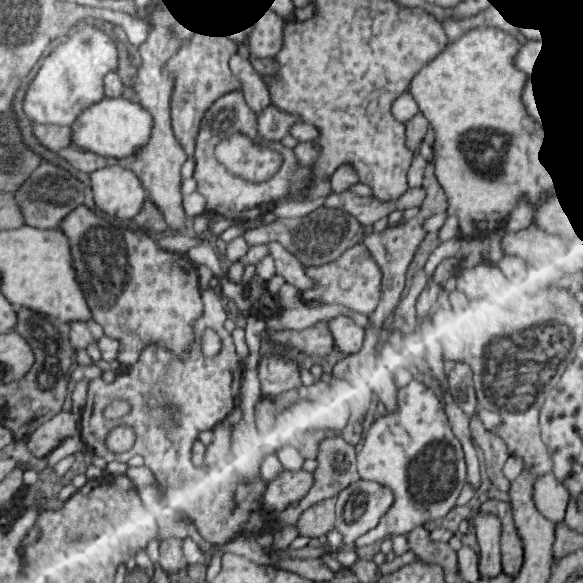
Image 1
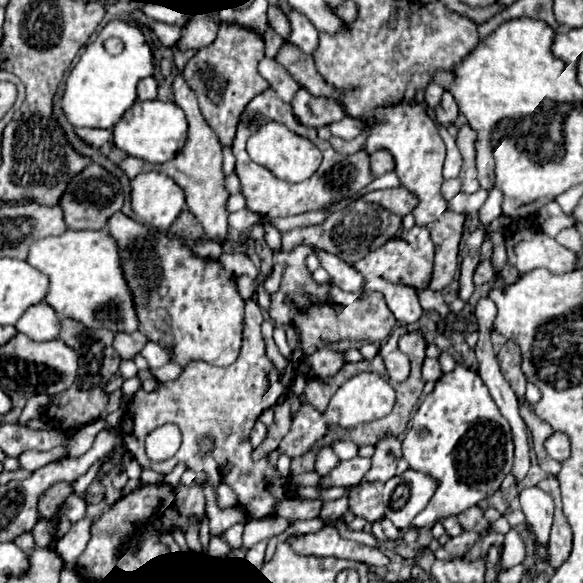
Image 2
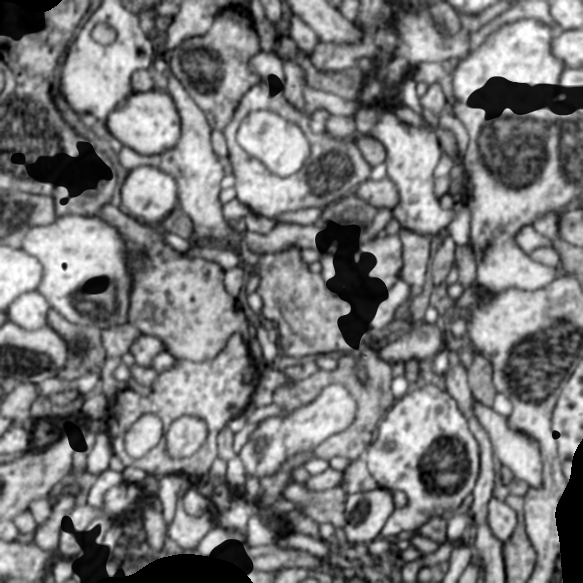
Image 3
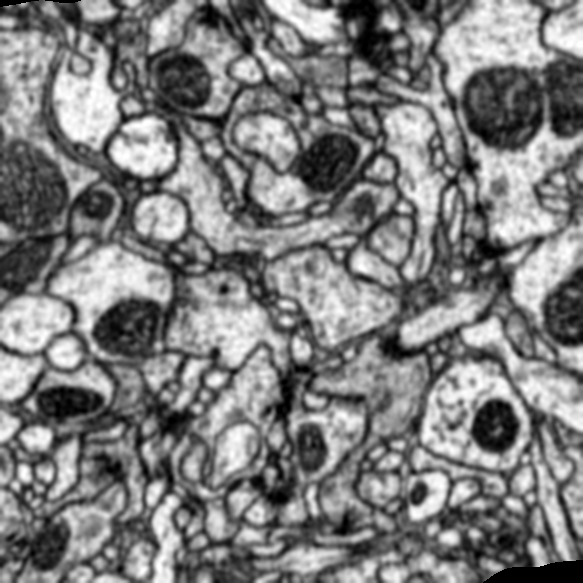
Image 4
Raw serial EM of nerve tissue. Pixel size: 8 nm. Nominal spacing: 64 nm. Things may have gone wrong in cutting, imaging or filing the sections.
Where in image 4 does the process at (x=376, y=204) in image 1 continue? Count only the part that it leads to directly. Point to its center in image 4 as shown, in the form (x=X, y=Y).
(x=382, y=169)

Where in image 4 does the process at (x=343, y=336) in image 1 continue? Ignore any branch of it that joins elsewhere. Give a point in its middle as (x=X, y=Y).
(x=408, y=128)

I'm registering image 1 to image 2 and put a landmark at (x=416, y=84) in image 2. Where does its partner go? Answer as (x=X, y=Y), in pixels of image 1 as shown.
(x=385, y=91)

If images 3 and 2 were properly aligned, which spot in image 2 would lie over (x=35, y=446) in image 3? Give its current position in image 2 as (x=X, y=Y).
(x=54, y=458)

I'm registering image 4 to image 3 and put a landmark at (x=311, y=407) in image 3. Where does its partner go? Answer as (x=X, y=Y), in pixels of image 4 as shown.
(x=354, y=395)

